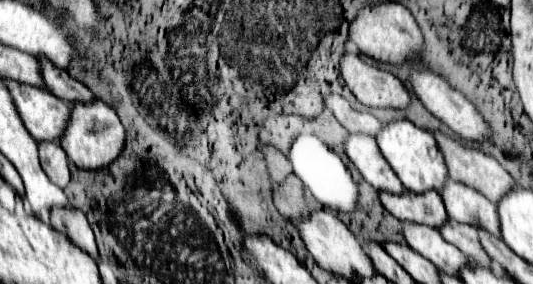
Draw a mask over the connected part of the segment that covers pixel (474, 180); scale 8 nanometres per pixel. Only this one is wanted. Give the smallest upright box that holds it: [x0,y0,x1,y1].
[433,133,515,203]

